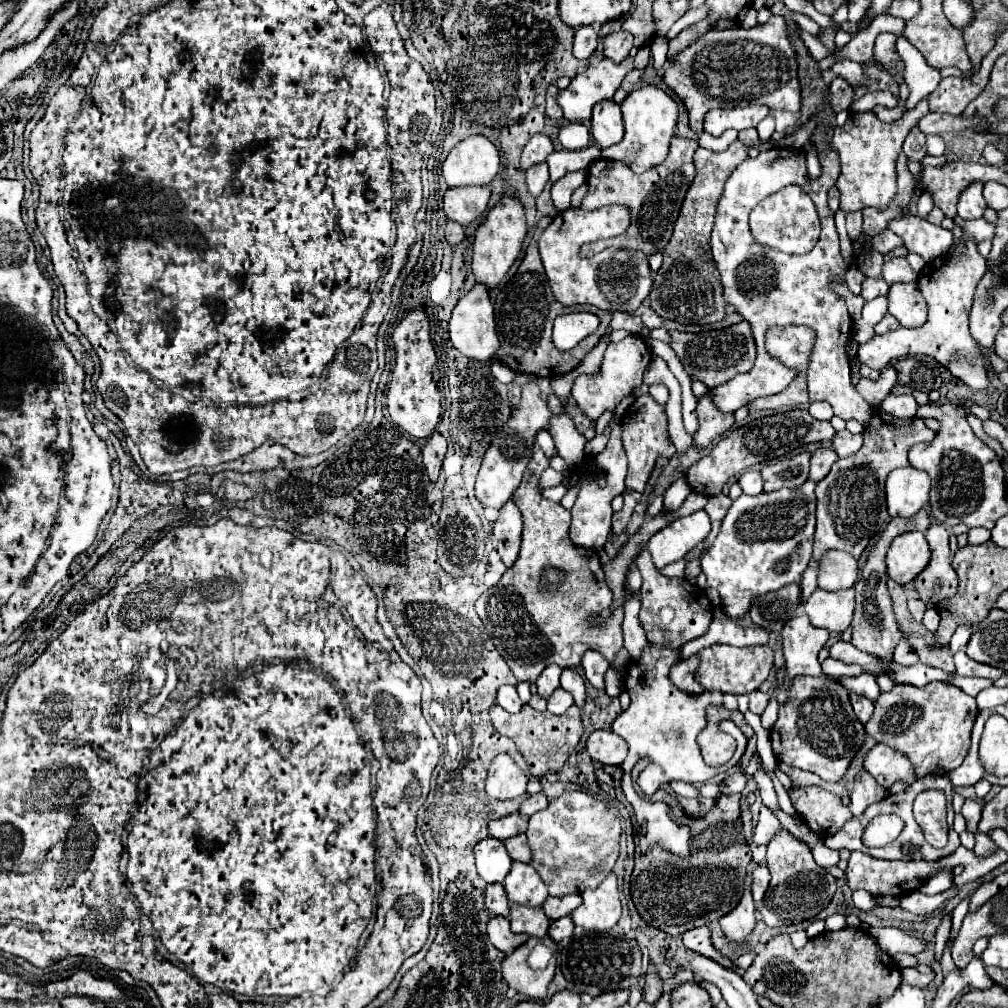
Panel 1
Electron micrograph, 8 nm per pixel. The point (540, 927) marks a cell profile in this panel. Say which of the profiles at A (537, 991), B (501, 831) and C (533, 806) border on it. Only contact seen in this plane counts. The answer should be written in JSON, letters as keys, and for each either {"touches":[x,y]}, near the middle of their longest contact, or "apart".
{"A":{"touches":[537,936]},"B":"apart","C":"apart"}

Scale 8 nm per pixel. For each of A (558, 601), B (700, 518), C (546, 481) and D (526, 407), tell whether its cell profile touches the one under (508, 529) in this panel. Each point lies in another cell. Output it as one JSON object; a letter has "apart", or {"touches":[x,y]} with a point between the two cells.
{"A":{"touches":[522,531]},"B":"apart","C":"apart","D":{"touches":[505,502]}}

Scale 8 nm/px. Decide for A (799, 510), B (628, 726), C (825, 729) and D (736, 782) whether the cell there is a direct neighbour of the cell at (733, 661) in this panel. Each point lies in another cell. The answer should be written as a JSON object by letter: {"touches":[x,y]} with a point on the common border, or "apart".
{"A":"apart","B":{"touches":[713,690]},"C":"apart","D":"apart"}

